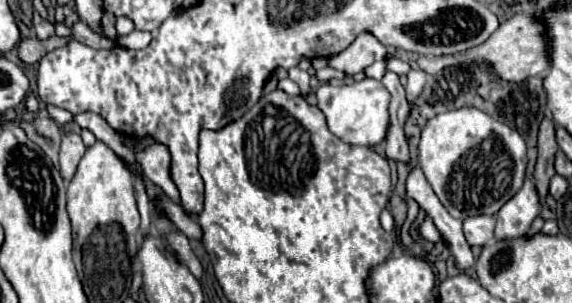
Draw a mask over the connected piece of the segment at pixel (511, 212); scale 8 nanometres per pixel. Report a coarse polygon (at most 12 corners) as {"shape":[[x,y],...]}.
{"shape":[[528,149],[522,189],[498,211],[496,239],[524,235],[540,215],[532,175],[536,149]]}

